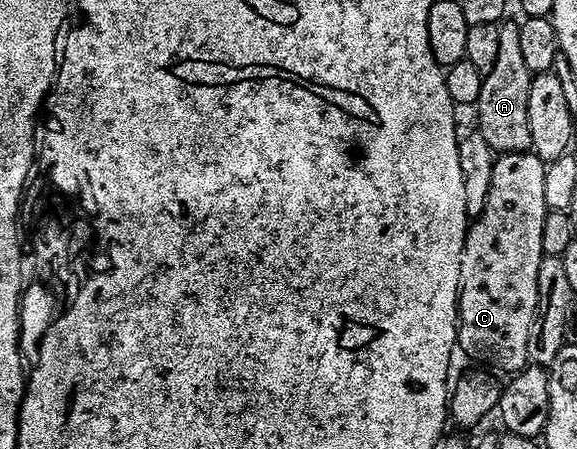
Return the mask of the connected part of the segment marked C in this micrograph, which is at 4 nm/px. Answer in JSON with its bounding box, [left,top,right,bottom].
[456,151,548,373]

